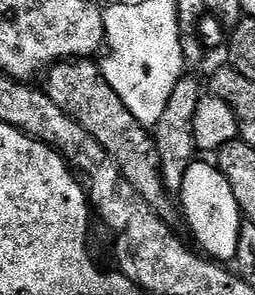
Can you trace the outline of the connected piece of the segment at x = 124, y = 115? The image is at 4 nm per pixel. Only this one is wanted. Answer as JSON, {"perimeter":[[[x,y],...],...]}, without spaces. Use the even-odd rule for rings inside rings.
{"perimeter":[[[92,58],[63,59],[48,68],[44,72],[44,78],[43,89],[49,94],[51,101],[55,101],[59,109],[79,121],[79,125],[83,125],[83,129],[87,129],[87,133],[91,133],[91,137],[95,137],[95,141],[99,141],[99,145],[107,149],[115,165],[119,165],[123,177],[131,181],[135,193],[139,193],[139,197],[147,201],[149,208],[160,219],[172,220],[173,203],[169,200],[172,199],[170,192],[165,190],[165,183],[161,180],[157,142],[153,140],[150,128],[135,121],[131,109],[127,109],[119,93],[111,89],[107,77],[101,72],[101,63]]]}

